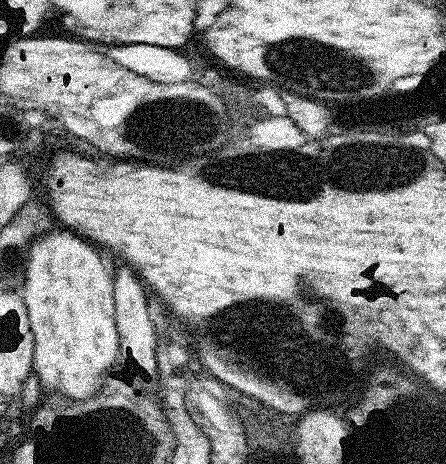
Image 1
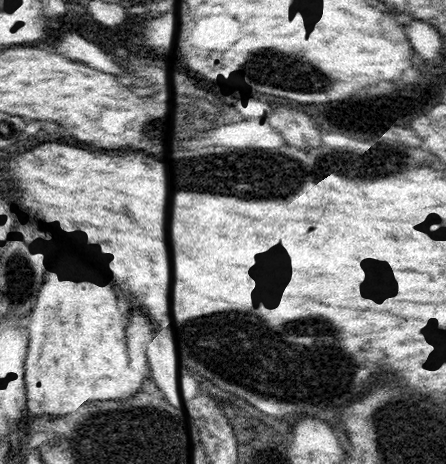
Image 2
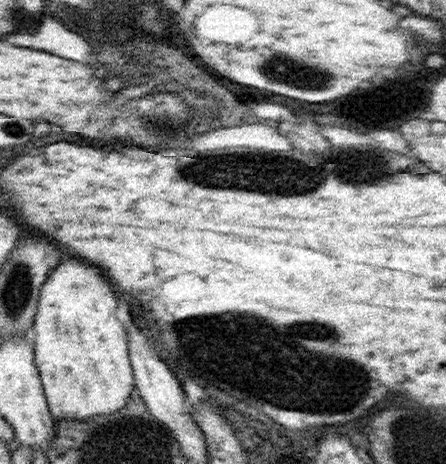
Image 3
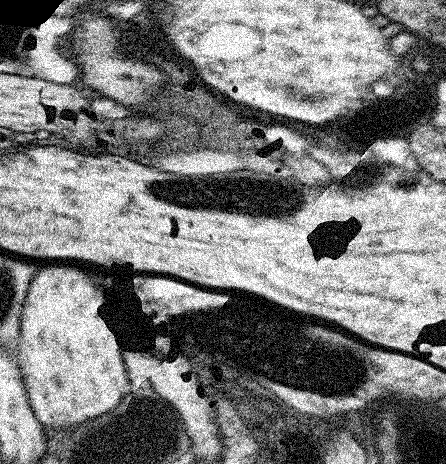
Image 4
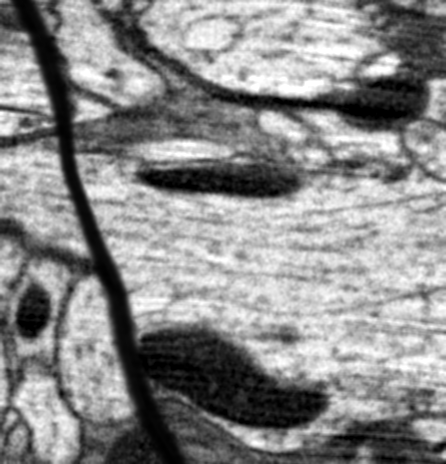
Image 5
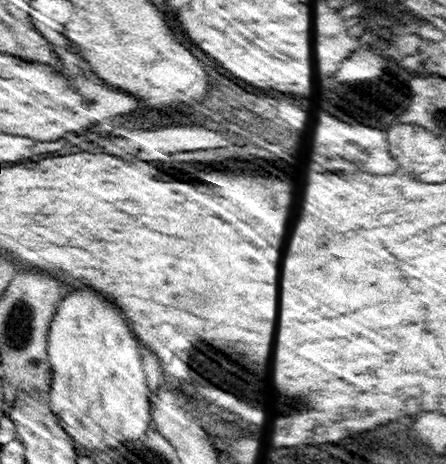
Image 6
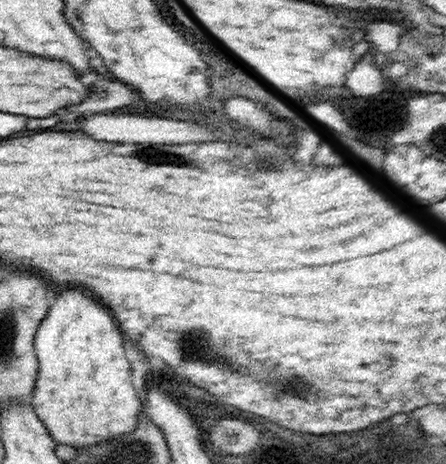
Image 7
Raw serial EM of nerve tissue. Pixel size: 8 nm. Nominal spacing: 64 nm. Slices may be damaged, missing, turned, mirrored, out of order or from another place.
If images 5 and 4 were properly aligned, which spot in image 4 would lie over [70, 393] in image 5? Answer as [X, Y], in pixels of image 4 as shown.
[34, 404]

